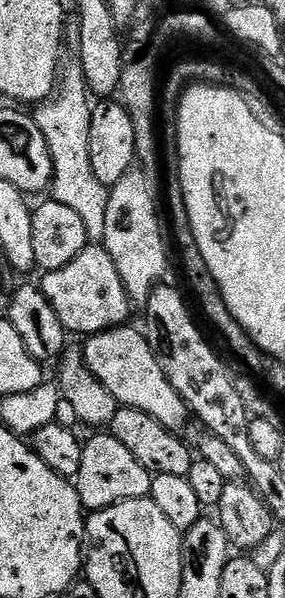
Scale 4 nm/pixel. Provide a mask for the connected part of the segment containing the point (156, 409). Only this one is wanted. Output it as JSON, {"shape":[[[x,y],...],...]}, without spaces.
{"shape":[[[132,326],[122,328],[110,328],[104,332],[95,332],[82,341],[81,351],[87,368],[113,394],[113,398],[119,405],[133,410],[145,410],[161,426],[172,430],[183,430],[187,419],[192,419],[191,409],[181,394],[173,388],[165,370],[158,361],[157,354],[152,350],[146,335],[138,328]]]}

